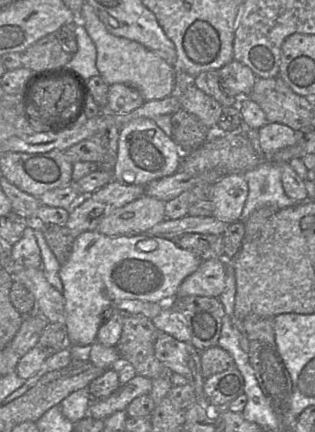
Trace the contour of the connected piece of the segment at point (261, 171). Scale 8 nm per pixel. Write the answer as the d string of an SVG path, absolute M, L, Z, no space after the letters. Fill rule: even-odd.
M261 161L256 167L243 172L248 184L248 196L240 221L246 222L255 210L263 206L282 209L296 204L296 201L288 197L283 189L280 164Z

